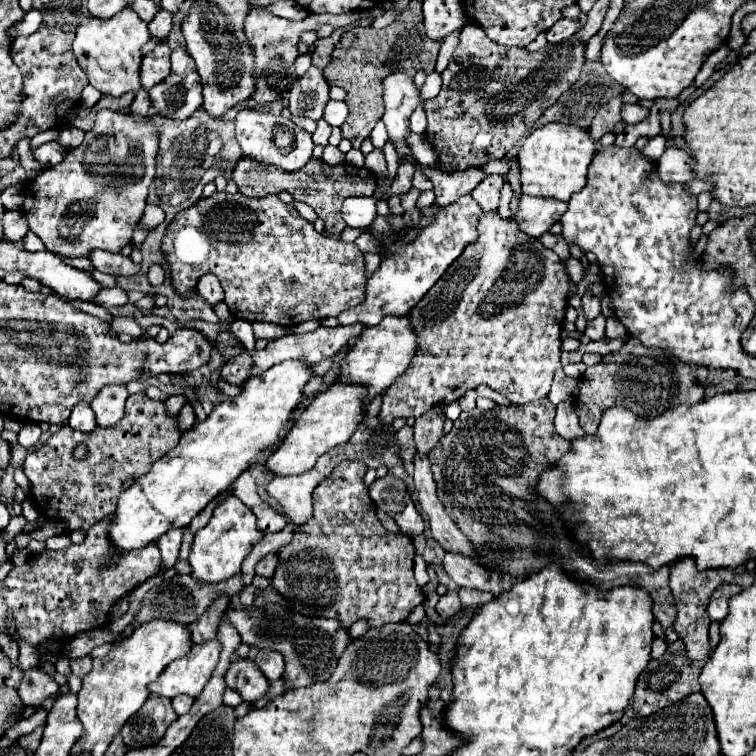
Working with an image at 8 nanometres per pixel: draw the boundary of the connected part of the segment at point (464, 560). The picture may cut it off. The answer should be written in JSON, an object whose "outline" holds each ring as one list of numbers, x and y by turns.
{"outline":[[444,552,442,566,444,566,446,574,458,586,486,590,486,592,492,592,494,596,504,590,510,590,510,586,512,586,510,574,486,570,480,564,476,564,472,558,468,558,460,552]]}

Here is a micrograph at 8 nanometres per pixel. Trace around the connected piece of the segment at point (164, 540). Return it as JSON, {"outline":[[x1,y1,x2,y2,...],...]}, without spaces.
{"outline":[[172,528,170,532,166,532,166,536,160,536,156,540,156,544,158,544,160,552,162,552,162,564,166,568,172,568,176,558,178,558,180,544,182,544,182,534,184,534,182,528]]}

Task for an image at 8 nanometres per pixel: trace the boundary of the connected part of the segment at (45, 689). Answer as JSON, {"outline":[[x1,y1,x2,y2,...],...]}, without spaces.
{"outline":[[32,668,28,672,24,672,22,676,22,684,18,688,18,694,22,698,22,702,26,706,34,706,34,708,40,708,42,702,50,696,54,696,58,692,58,686,54,682,54,678,42,674,40,670]]}

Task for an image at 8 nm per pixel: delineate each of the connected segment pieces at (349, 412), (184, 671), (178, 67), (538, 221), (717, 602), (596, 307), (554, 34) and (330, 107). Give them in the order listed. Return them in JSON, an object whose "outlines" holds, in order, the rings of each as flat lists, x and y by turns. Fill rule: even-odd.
{"outlines":[[[334,382,324,392,318,392,314,400,306,406,306,410,298,416,282,446,266,460,268,470,272,470,274,474,302,474,310,470,322,454,350,440,352,432,364,418,362,406,364,402,366,402,366,388,362,384]],[[210,640,204,644,194,644,192,652,184,658,174,660,162,670,162,674,148,686,150,694,174,698,178,694,188,694,192,698,200,696,212,670,218,664,220,642]],[[176,46,170,60,172,72,166,80,150,88,150,100,162,116,188,118,202,106,202,82,184,46]],[[526,194,520,198,520,208,514,218,524,232,538,238,544,232,548,232,548,228,554,222,558,222,566,210,568,210,568,202]],[[736,584,718,586,718,588,712,592,712,596,710,596,710,600,708,600,708,606,706,606,710,620,722,622,722,620,726,618,726,614,728,614,728,598,734,596,734,594,738,594,740,590,742,590,742,588,738,588]],[[584,294,584,298,582,298,582,312,584,312,586,320,594,320,596,316,600,316,600,300,590,296,590,294]],[[560,18,550,30,548,30,548,42,556,44,562,40,568,40,570,36,574,36,580,30,580,20,570,20,570,18]],[[330,100,326,104,326,110,324,110,324,118,330,126,342,126,344,120,348,116,348,106,344,102,338,102,338,100]]]}

